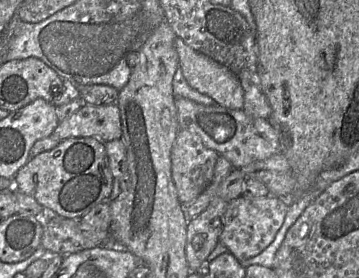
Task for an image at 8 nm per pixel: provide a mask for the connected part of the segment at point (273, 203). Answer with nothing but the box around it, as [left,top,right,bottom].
[221,194,290,261]

